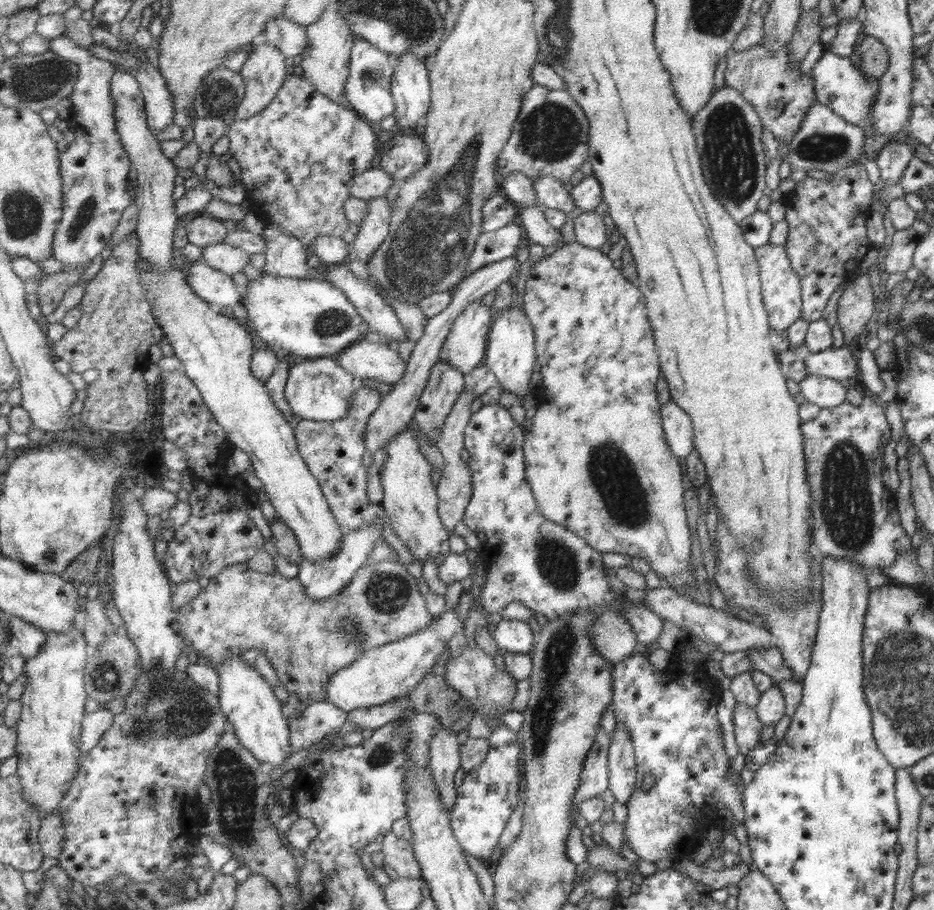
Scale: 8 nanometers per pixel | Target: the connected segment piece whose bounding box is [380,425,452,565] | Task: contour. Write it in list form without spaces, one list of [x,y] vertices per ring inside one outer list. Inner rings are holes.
[[[411,425],[384,446],[388,457],[380,472],[385,491],[385,498],[381,505],[413,560],[422,565],[431,558],[435,560],[451,556],[450,536],[452,533],[443,524],[442,517],[437,512],[440,500],[437,498],[435,484],[431,480],[432,467],[423,456],[423,452],[419,450],[414,427],[415,425]]]

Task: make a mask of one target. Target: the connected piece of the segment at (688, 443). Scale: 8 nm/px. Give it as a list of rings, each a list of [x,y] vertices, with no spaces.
[[[670,400],[662,405],[662,425],[675,456],[686,459],[695,450],[692,418],[680,404]]]

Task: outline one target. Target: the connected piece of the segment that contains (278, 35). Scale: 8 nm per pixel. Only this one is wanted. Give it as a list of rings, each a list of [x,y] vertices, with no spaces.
[[[281,15],[269,20],[260,40],[276,46],[286,58],[295,58],[307,48],[308,34],[306,27]]]

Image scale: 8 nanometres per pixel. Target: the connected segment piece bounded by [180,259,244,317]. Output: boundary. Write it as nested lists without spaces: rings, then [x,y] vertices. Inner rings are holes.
[[[203,259],[196,263],[187,263],[187,260],[184,260],[180,265],[188,266],[188,283],[194,288],[195,294],[237,317],[237,308],[244,308],[244,296],[239,294],[230,274],[209,266]]]

